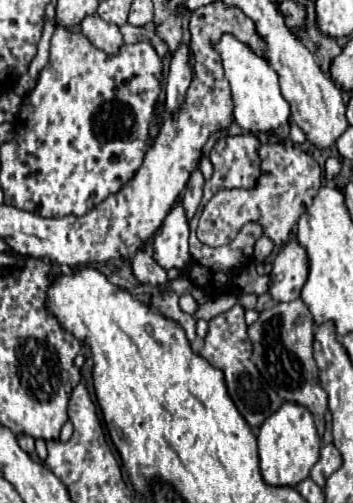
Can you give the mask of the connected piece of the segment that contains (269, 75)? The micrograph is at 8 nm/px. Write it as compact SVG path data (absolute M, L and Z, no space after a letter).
M223 34L223 38L213 44L221 68L225 72L225 80L231 86L231 96L233 96L233 116L235 122L245 130L245 132L269 132L279 128L279 124L285 124L289 120L289 104L283 100L281 90L279 90L279 76L277 72L267 64L267 60L251 46L245 42L237 40L233 34Z

